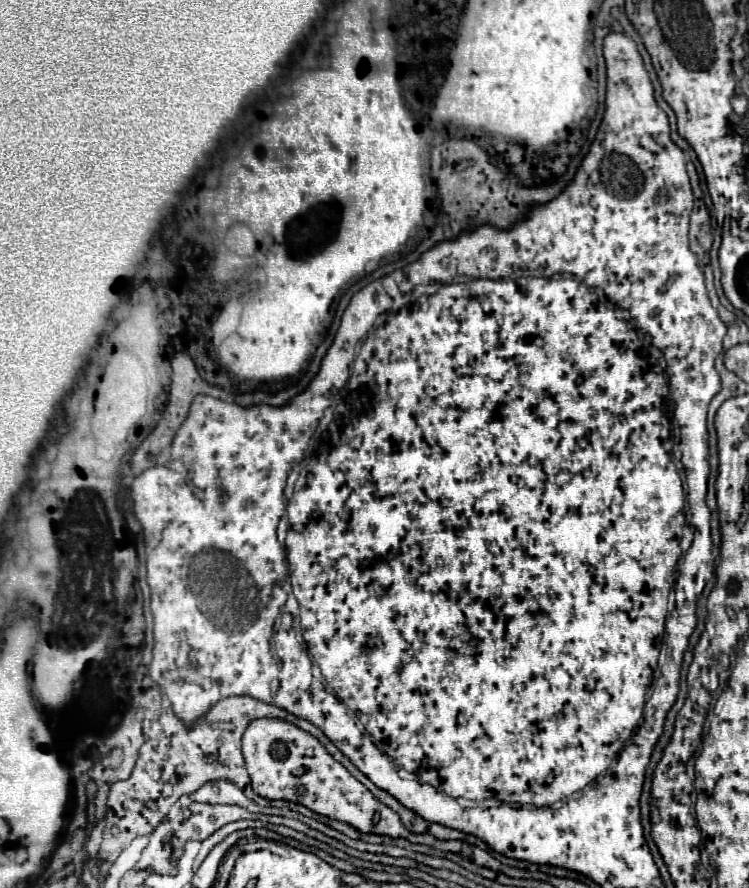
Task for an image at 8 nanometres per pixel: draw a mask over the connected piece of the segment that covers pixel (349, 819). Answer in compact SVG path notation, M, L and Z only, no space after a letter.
M256 719L242 737L242 753L252 779L252 789L264 799L284 799L300 803L320 815L344 821L362 833L388 837L404 837L412 843L424 843L440 851L462 853L462 841L440 841L432 835L410 833L400 817L382 801L378 801L358 779L354 779L342 763L338 763L322 743L310 733L282 719Z

